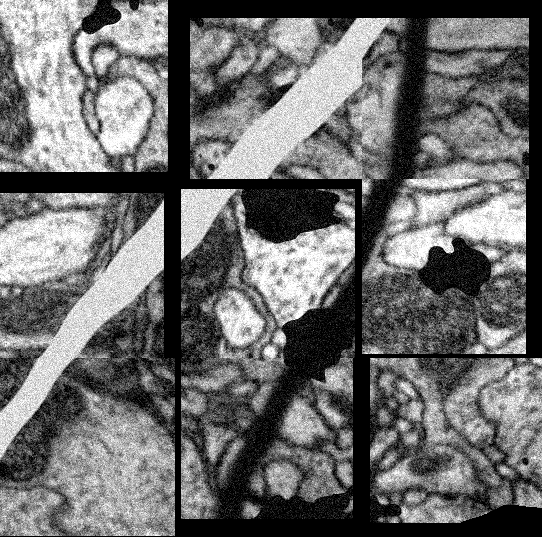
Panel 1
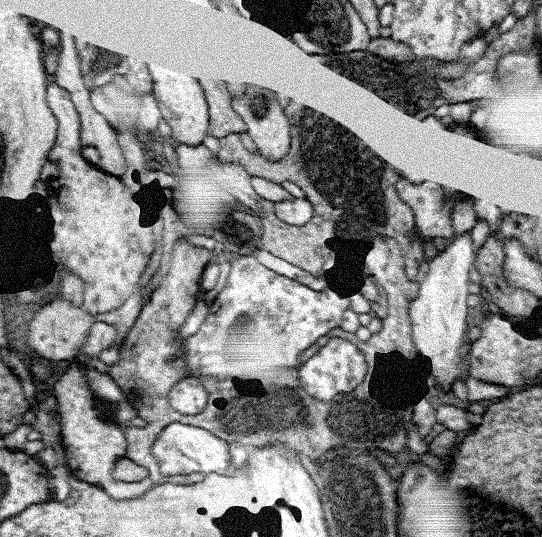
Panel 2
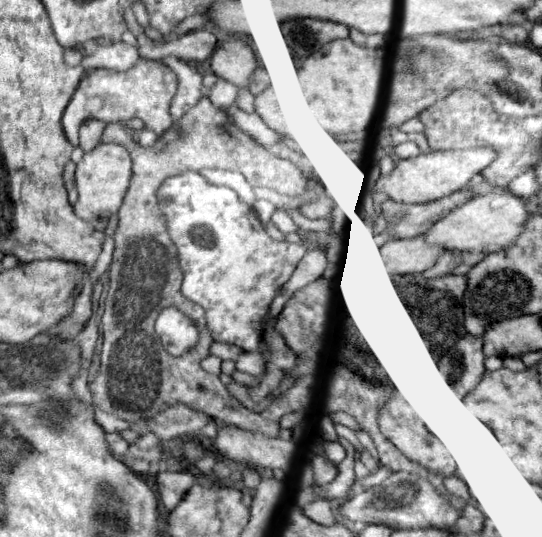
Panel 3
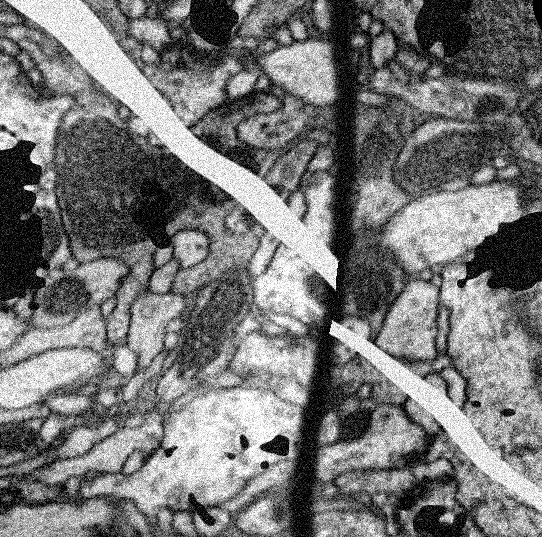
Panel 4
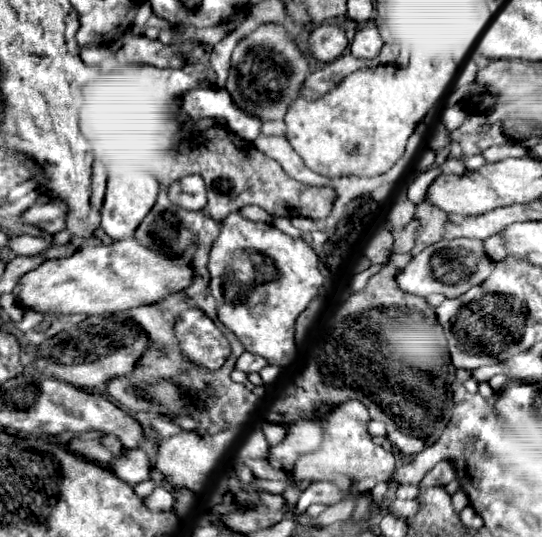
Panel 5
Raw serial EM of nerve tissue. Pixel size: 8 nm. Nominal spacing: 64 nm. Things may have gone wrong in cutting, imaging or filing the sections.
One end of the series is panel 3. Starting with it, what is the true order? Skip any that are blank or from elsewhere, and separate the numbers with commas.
3, 1, 2, 4, 5

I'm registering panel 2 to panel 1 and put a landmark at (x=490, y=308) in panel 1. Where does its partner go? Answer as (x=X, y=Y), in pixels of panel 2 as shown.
(x=330, y=36)

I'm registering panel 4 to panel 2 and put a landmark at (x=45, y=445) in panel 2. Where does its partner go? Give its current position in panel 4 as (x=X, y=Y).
(x=390, y=486)

